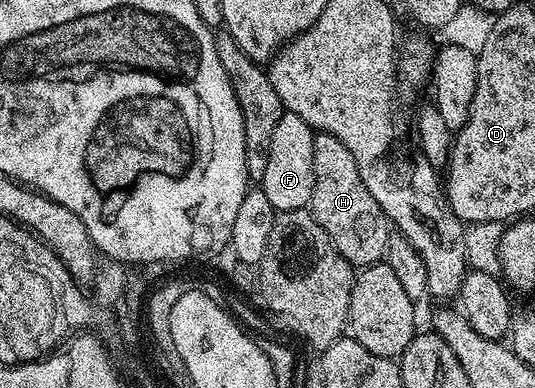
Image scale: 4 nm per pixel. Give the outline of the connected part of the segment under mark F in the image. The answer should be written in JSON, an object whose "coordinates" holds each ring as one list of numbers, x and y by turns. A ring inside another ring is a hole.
{"coordinates":[[283,111,280,123,272,134,272,146,268,146,268,166,260,181,260,191,268,197,268,202,272,202,275,213,300,210,309,205,314,185,312,150,315,135,314,129,304,122,304,118]]}

